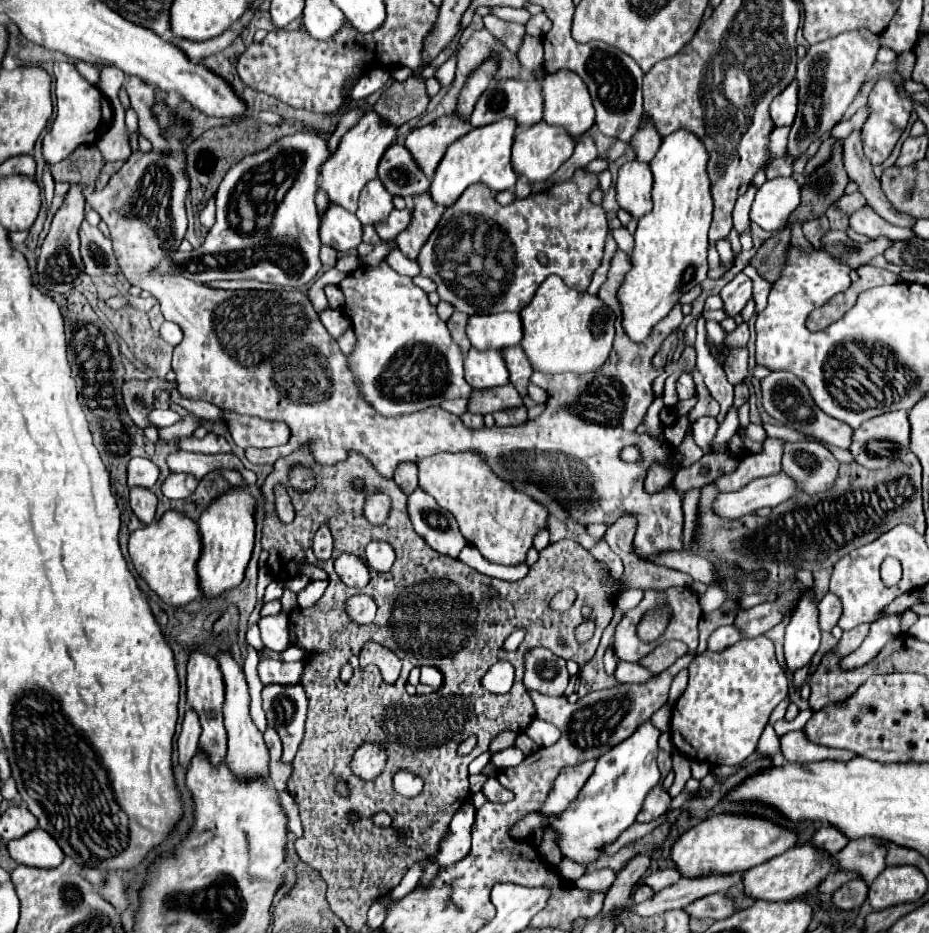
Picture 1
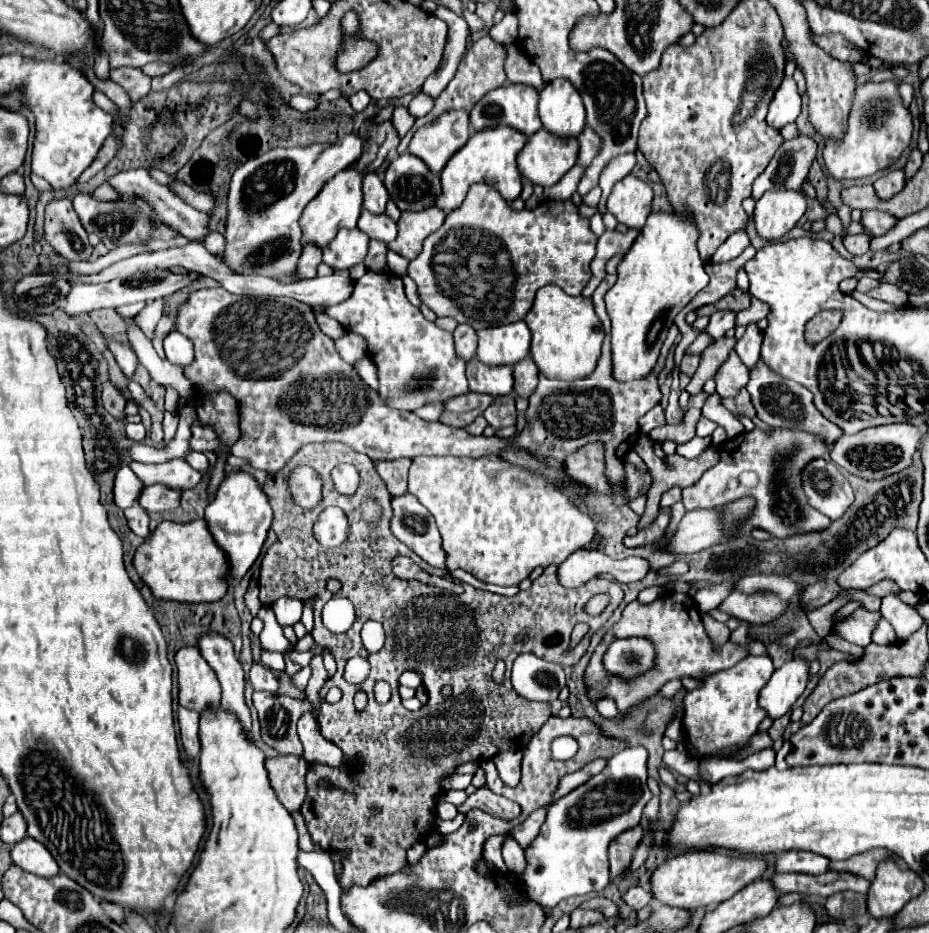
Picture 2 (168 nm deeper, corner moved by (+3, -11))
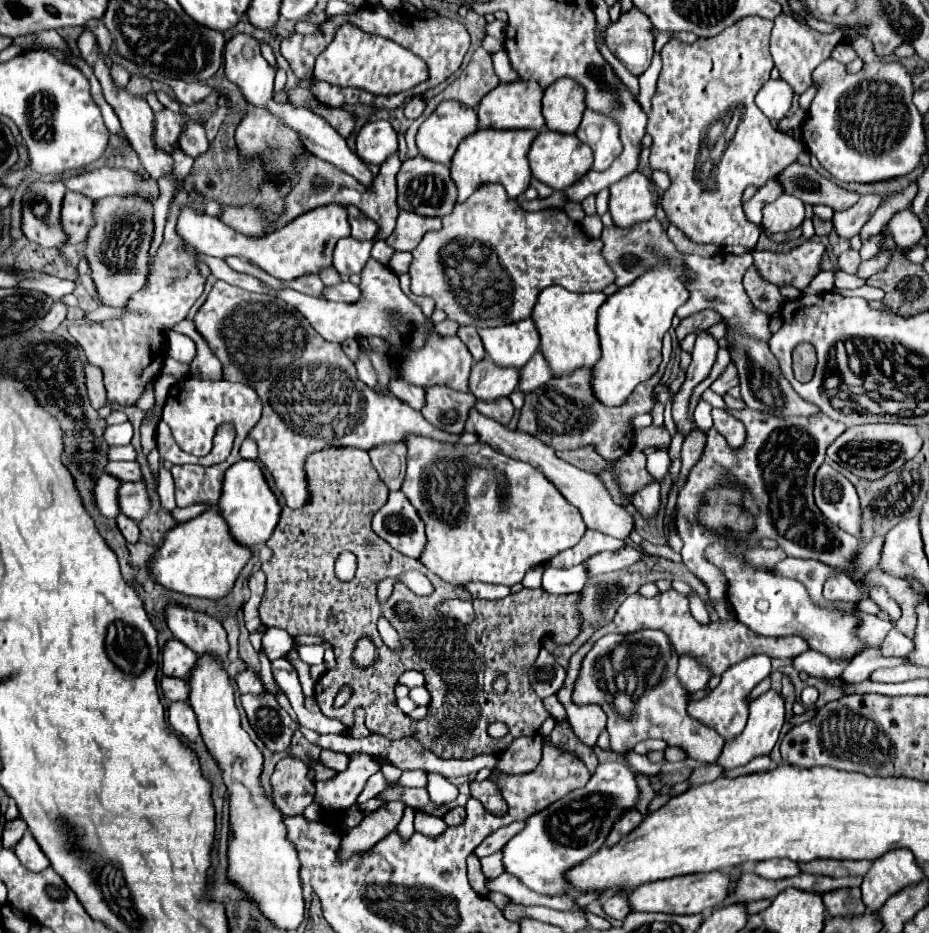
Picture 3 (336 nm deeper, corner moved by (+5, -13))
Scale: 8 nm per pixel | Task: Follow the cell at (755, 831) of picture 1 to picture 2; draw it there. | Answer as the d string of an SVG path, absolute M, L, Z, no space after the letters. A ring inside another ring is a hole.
M686 852L666 860L666 864L654 870L650 878L650 892L652 898L656 898L656 902L664 906L674 906L692 912L700 906L720 904L732 898L750 882L760 880L764 870L766 862L762 858L730 858L718 856L716 852Z

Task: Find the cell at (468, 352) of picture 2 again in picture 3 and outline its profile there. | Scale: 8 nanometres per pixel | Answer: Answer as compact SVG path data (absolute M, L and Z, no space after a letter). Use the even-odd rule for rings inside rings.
M460 326L460 328L458 328L458 338L466 344L466 348L470 350L470 354L472 354L472 358L474 358L476 362L484 358L482 340L480 340L480 336L478 336L478 332L476 332L474 326Z

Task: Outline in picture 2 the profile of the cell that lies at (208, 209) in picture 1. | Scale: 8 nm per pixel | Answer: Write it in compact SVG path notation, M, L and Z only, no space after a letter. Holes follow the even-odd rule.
M220 232L210 234L210 236L204 240L204 246L206 246L214 256L224 256L224 236L222 236Z

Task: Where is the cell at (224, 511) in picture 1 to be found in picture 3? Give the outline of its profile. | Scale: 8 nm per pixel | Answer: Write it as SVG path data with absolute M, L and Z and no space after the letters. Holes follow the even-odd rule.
M238 460L236 464L232 464L226 470L222 494L220 494L220 500L218 500L218 510L228 524L232 538L240 546L248 548L250 552L256 552L260 546L264 546L268 542L274 526L278 524L280 504L276 500L276 496L272 494L272 490L268 488L258 462Z

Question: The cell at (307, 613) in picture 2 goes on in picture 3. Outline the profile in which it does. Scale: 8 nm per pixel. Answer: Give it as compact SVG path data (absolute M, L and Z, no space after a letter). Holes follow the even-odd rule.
M312 644L312 646L298 646L298 656L306 664L320 664L324 656L324 646L322 644Z

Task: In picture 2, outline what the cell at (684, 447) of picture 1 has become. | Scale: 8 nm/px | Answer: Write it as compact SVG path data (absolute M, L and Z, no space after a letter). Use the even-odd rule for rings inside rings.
M688 408L684 420L676 426L658 426L650 432L652 440L672 440L672 442L688 442L694 438L694 430L696 430L696 422L700 418L700 410L698 408Z

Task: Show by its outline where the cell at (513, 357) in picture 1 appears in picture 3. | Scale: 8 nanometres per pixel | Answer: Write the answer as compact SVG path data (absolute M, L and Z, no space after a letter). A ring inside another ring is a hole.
M536 352L530 358L530 362L520 370L520 384L518 384L518 388L524 394L528 394L528 392L536 390L538 386L546 384L550 378L552 378L552 372L550 372L550 366L548 366L546 358L540 352Z

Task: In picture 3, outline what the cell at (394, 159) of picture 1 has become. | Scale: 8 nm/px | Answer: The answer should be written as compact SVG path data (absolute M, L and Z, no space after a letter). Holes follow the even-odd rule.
M420 154L416 158L408 158L402 162L396 182L398 182L398 206L402 210L416 212L420 216L444 218L446 214L452 212L456 204L456 188L454 188L454 182L450 180L450 168L446 164L432 162Z

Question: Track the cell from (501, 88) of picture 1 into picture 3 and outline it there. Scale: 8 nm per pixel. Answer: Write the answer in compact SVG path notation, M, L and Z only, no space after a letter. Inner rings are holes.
M532 80L500 84L492 92L488 92L476 108L480 128L514 128L514 130L518 128L518 130L538 130L540 132L544 128L540 100L542 100L542 88L534 84Z

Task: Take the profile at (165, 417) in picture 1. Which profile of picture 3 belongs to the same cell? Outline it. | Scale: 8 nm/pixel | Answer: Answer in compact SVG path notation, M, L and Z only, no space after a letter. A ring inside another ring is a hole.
M130 422L118 424L118 426L108 426L106 428L106 442L110 446L122 446L122 444L130 444L134 434L134 428Z

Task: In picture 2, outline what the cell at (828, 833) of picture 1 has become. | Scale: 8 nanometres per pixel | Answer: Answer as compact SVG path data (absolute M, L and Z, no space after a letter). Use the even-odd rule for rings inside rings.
M782 852L776 856L776 872L824 874L828 870L828 864L828 858L812 852Z

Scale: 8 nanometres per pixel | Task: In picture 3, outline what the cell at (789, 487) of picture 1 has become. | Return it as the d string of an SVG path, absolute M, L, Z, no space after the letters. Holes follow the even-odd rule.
M624 546L616 552L600 552L598 556L592 556L586 566L590 568L590 574L604 574L604 572L614 572L632 566L634 562L642 560L646 554L634 546Z

